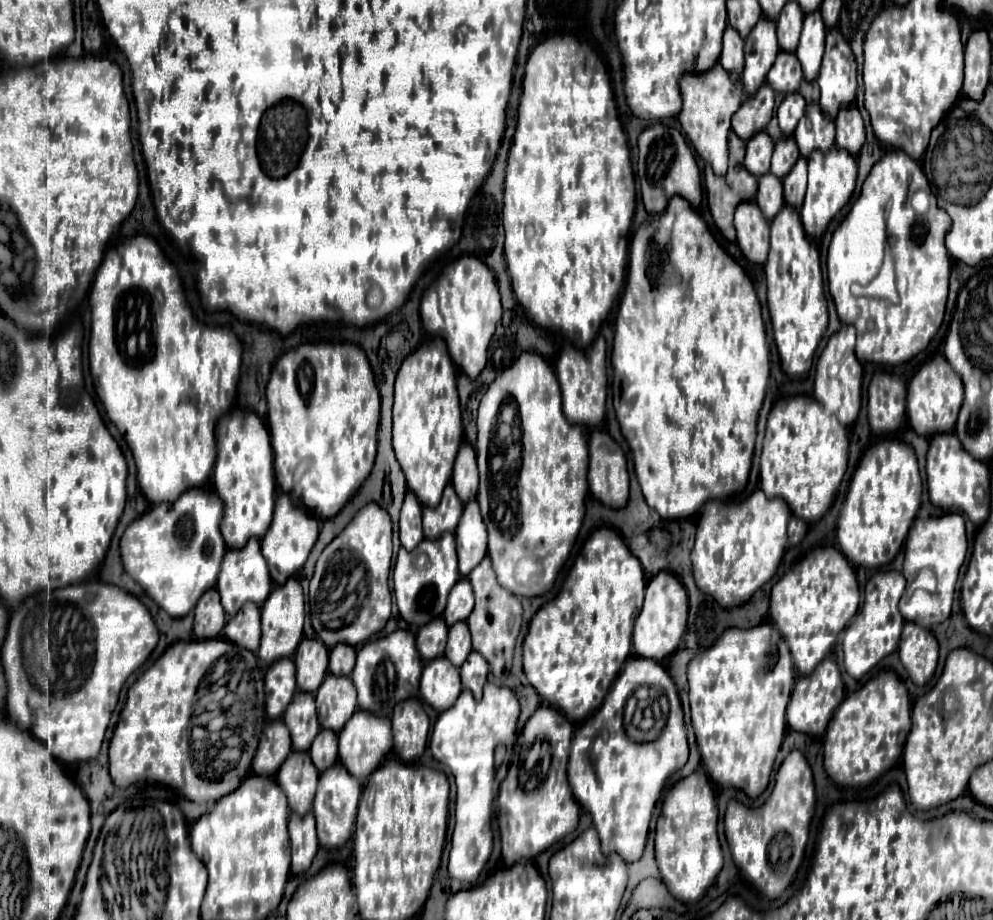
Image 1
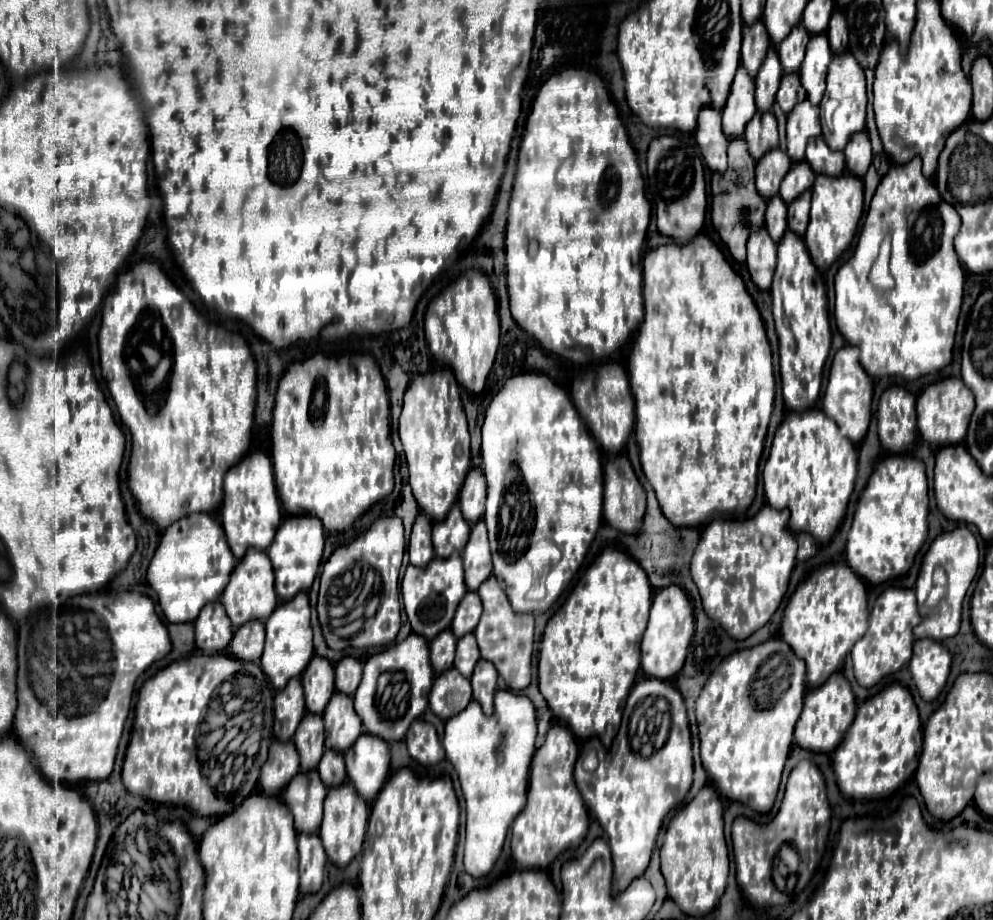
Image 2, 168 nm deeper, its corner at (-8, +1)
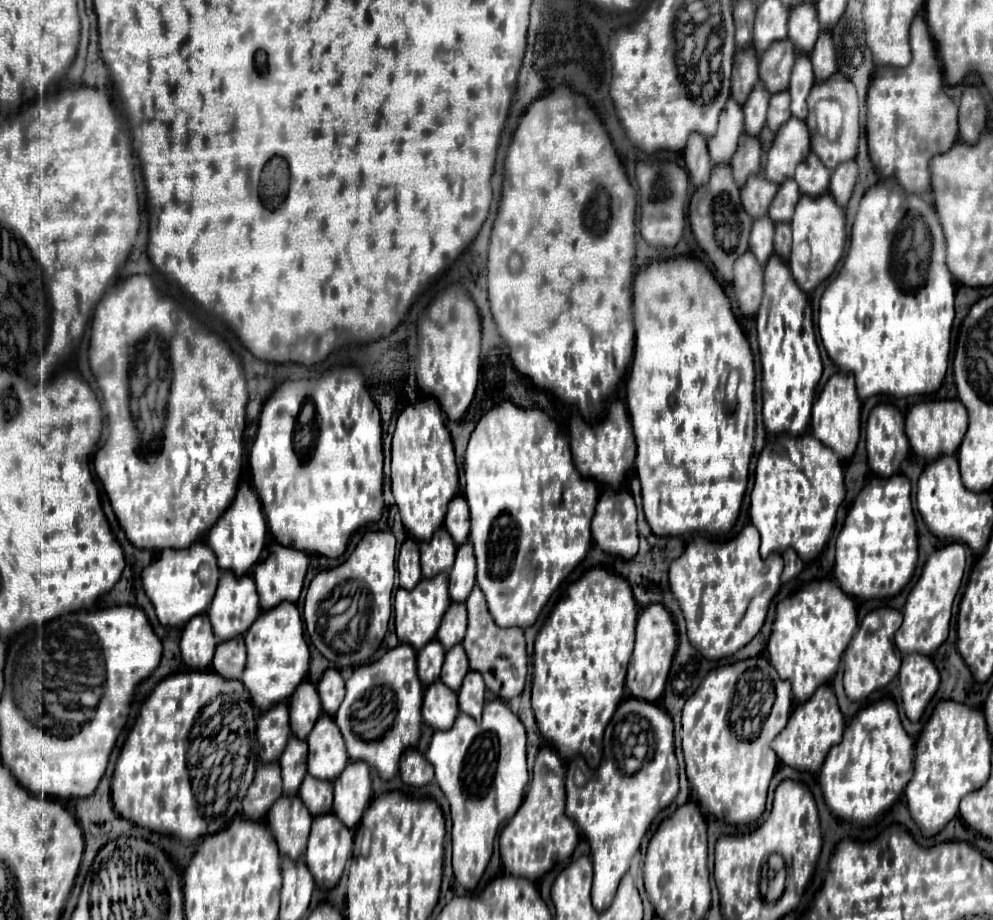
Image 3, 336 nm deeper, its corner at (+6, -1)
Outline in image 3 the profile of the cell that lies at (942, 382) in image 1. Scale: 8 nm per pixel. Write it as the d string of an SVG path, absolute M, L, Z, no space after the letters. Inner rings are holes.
M926 400L918 402L906 414L906 436L912 450L924 460L934 460L938 454L954 454L966 434L968 414L960 400Z

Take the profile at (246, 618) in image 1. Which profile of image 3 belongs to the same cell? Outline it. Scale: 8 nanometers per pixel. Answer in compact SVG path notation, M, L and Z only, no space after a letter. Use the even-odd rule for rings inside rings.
M242 636L220 642L216 646L216 654L212 660L212 668L222 678L236 678L240 680L247 660L247 650Z

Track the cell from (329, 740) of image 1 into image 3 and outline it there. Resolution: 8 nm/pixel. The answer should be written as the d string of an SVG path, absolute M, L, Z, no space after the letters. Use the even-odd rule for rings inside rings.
M306 774L298 796L308 806L312 816L332 810L332 782L330 780L318 780Z

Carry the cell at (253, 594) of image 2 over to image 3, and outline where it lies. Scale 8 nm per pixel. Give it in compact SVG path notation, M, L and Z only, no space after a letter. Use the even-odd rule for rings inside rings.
M222 572L220 588L208 610L216 640L224 642L244 634L258 614L260 602L256 600L256 584L252 584L252 576L232 576L232 572Z

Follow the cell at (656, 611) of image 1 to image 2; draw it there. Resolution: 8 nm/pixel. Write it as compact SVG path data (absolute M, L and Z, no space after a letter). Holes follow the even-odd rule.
M668 586L656 592L650 610L650 622L644 632L644 640L640 643L641 669L644 674L650 678L658 678L662 682L672 680L684 666L692 636L694 636L694 614L682 588Z

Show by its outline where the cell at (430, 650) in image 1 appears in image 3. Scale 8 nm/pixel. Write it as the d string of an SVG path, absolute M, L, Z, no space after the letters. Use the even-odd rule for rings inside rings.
M438 640L428 642L416 656L416 664L418 664L418 676L422 680L424 686L436 682L440 678L440 668L444 662L444 646Z

